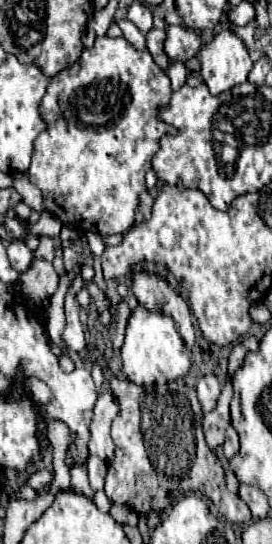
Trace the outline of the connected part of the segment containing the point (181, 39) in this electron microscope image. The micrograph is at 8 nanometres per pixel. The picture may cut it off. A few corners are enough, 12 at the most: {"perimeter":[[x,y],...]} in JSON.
{"perimeter":[[168,27],[164,51],[172,61],[194,57],[202,39],[194,29]]}

